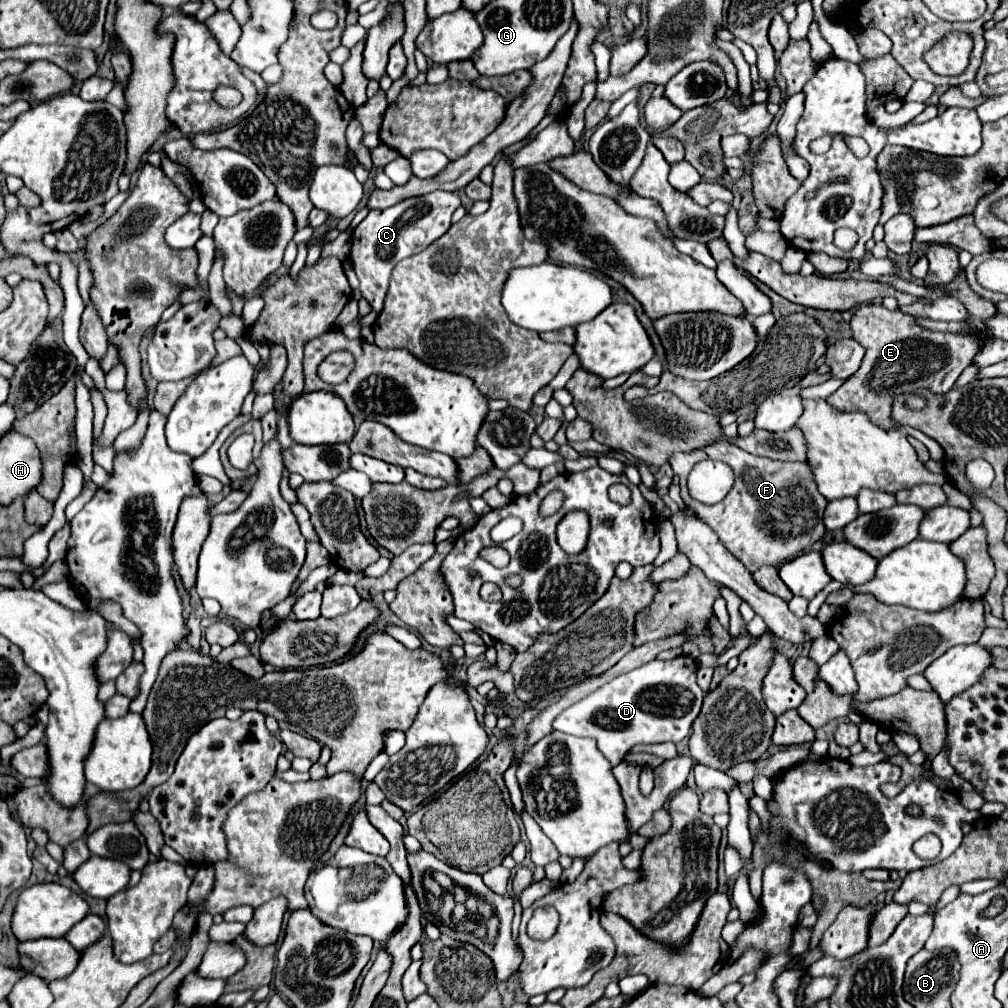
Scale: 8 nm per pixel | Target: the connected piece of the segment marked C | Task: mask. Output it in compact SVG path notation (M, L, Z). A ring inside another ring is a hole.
M433 191L421 197L405 199L387 209L369 211L369 215L359 223L359 227L355 227L351 235L351 263L355 265L357 277L361 281L363 297L371 303L373 311L379 313L383 309L383 299L395 265L401 259L423 251L435 239L445 235L451 227L451 215L459 205L461 199L457 193Z

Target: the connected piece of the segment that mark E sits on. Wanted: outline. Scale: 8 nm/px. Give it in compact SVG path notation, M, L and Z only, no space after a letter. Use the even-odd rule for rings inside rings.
M863 305L855 311L851 319L851 331L853 339L865 347L865 357L855 375L851 375L833 395L827 397L827 403L835 407L837 411L847 411L851 413L853 407L855 411L863 411L875 425L889 429L889 427L899 427L893 421L883 421L885 417L891 417L891 407L893 399L899 393L915 393L919 389L929 389L933 393L947 393L957 377L963 373L963 369L973 361L975 351L979 351L979 339L971 335L955 335L955 333L931 333L927 329L921 329L913 319L903 313L901 309L889 311L883 305Z

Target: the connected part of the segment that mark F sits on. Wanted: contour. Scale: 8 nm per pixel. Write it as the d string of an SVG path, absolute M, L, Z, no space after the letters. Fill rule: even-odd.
M727 443L727 463L735 471L733 489L719 505L701 505L689 497L687 491L687 475L699 457L709 457L707 449L695 449L689 453L671 455L669 463L673 471L679 475L681 499L687 507L707 523L725 545L751 573L763 565L781 565L783 561L801 555L815 541L819 541L825 533L823 511L827 507L827 499L817 491L813 481L813 473L809 463L783 463L773 461L769 457L751 455L739 449L733 443Z

